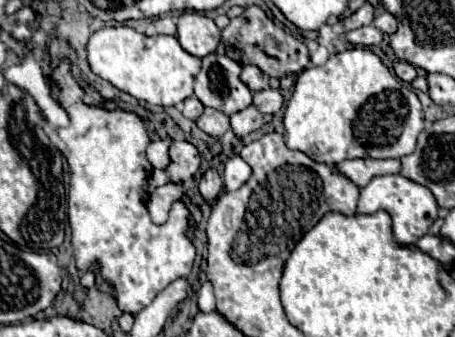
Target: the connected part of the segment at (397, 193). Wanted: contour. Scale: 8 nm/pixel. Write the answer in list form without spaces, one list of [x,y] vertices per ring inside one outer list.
[[[383,175],[375,177],[367,187],[361,189],[359,203],[357,203],[357,215],[367,215],[375,211],[387,211],[393,219],[393,237],[399,245],[415,245],[421,235],[427,233],[431,223],[437,219],[437,201],[433,193],[419,185],[413,183],[411,179],[405,179],[401,175]]]

